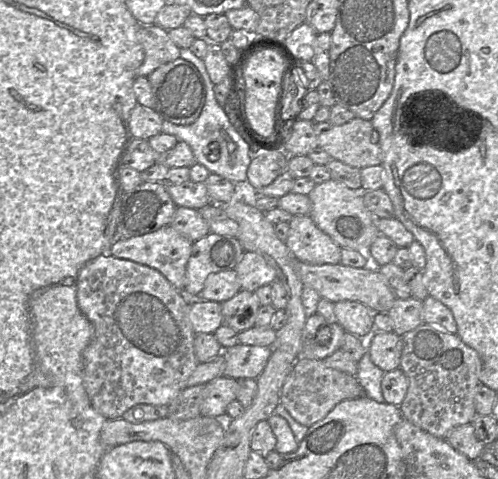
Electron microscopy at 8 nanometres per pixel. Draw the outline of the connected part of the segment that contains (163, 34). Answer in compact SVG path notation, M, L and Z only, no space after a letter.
M155 23L140 26L137 39L144 51L144 61L136 70L136 77L147 77L161 65L180 57L180 48L171 40L168 31Z

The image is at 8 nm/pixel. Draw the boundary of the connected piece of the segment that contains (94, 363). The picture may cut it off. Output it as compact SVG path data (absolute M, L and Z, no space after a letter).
M100 255L86 263L77 277L77 305L81 313L94 327L91 342L82 353L83 384L92 407L109 420L122 418L122 415L137 404L169 406L187 387L188 380L198 361L194 353L194 331L189 320L189 297L177 290L159 271L135 262L115 258L111 255Z

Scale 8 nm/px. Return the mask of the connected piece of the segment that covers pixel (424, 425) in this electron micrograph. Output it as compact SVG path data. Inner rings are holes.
M422 323L401 337L400 369L408 379L407 393L399 406L402 418L442 439L446 439L454 428L472 423L476 415L475 395L481 383L482 360L478 352L465 344L457 334L448 333L427 323Z

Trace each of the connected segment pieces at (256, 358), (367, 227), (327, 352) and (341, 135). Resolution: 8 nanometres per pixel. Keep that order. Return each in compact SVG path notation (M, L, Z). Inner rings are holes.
M236 345L222 350L224 358L223 374L242 380L256 379L264 370L272 352L272 347Z
M330 179L317 184L308 194L311 201L310 217L340 248L365 251L379 235L376 219L367 210L362 190L352 190L345 184Z
M319 313L307 317L302 333L301 357L325 359L340 349L345 333L337 322L329 322Z
M354 117L342 125L315 123L315 134L318 146L332 159L358 169L382 165L378 132L369 120Z

